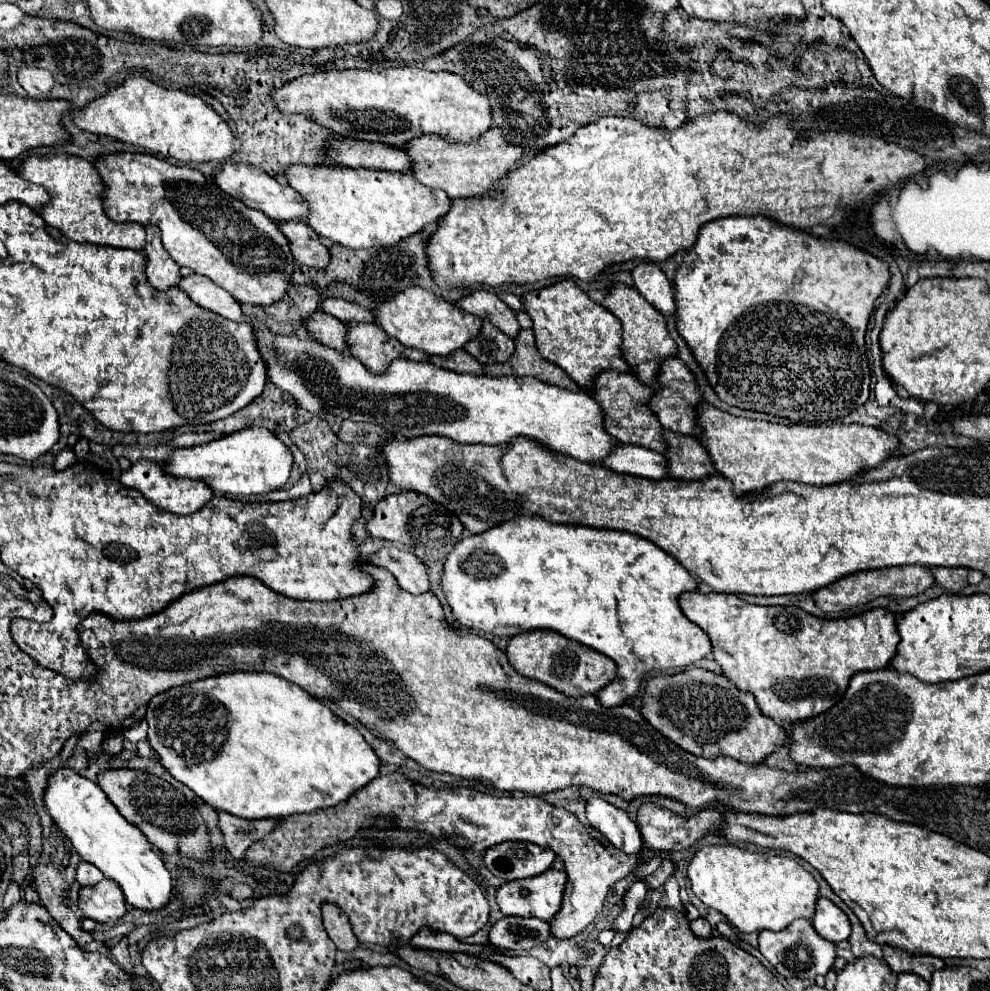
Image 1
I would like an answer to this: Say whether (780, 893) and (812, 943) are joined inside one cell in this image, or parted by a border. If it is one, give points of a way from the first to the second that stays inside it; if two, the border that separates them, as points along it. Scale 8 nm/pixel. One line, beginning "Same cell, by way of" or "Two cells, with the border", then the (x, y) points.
Two cells, with the border (759, 933), (762, 933), (763, 931), (781, 932), (784, 928), (789, 927), (789, 925), (793, 924), (796, 920), (811, 920)

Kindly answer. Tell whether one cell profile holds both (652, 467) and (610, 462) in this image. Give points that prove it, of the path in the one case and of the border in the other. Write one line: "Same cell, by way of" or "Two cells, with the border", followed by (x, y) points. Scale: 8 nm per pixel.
Same cell, by way of (631, 466)

